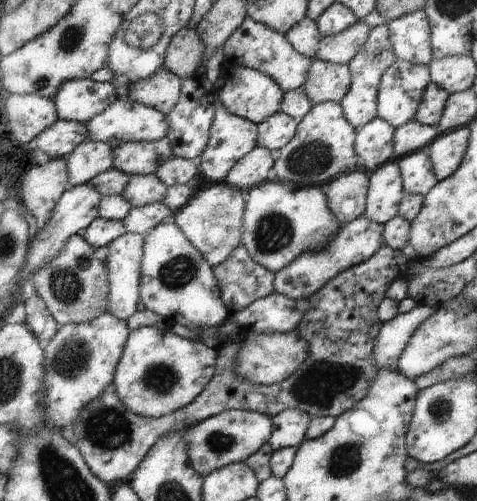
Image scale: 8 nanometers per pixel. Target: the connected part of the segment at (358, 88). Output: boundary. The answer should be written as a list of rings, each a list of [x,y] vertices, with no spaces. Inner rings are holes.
[[[379,25],[370,29],[368,39],[364,47],[352,58],[349,63],[351,73],[351,84],[348,93],[340,100],[340,107],[344,119],[352,125],[355,130],[366,125],[377,117],[377,91],[382,73],[392,65],[397,57],[392,49],[390,33],[387,25]]]

